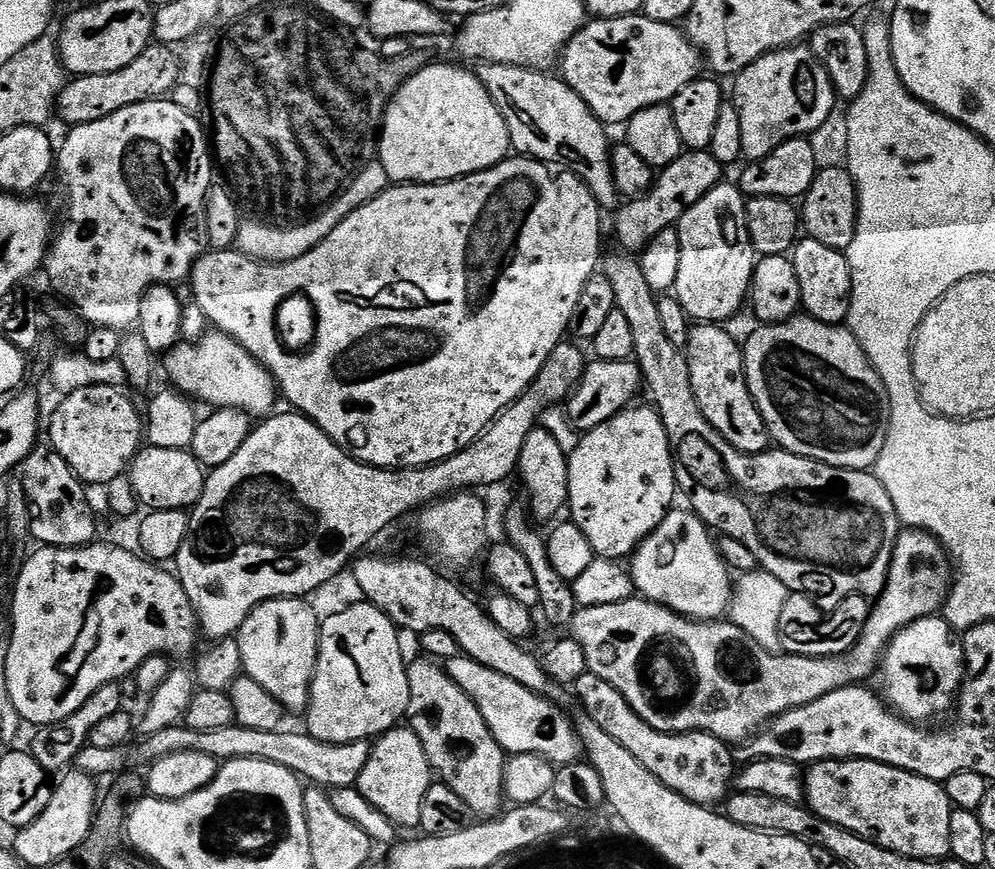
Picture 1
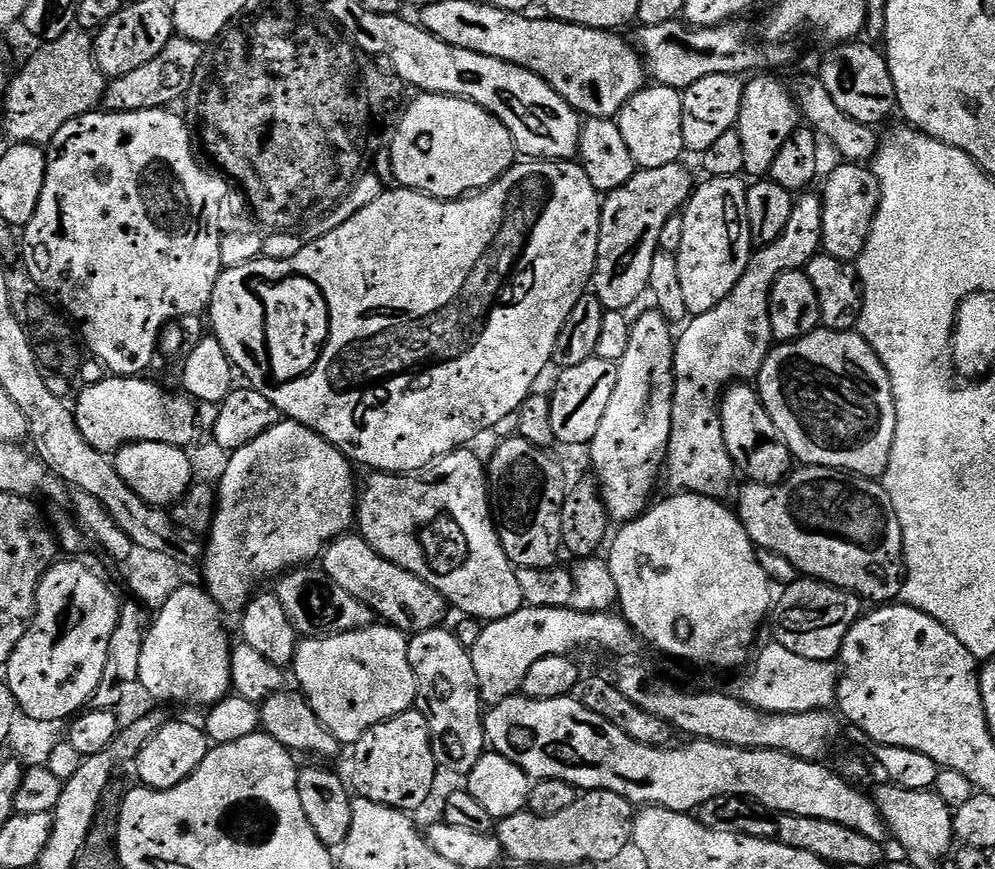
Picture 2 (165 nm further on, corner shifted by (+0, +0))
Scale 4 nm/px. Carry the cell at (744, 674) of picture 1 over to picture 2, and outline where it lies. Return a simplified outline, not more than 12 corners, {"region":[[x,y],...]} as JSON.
{"region":[[520,608],[471,648],[480,698],[517,695],[538,658],[624,652],[638,637],[609,610]]}

